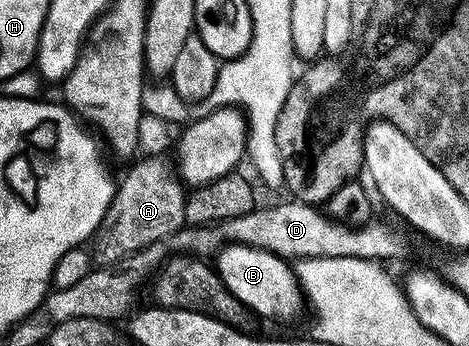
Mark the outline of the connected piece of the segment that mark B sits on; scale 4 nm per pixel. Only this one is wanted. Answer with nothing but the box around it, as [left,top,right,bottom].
[215,244,303,320]

